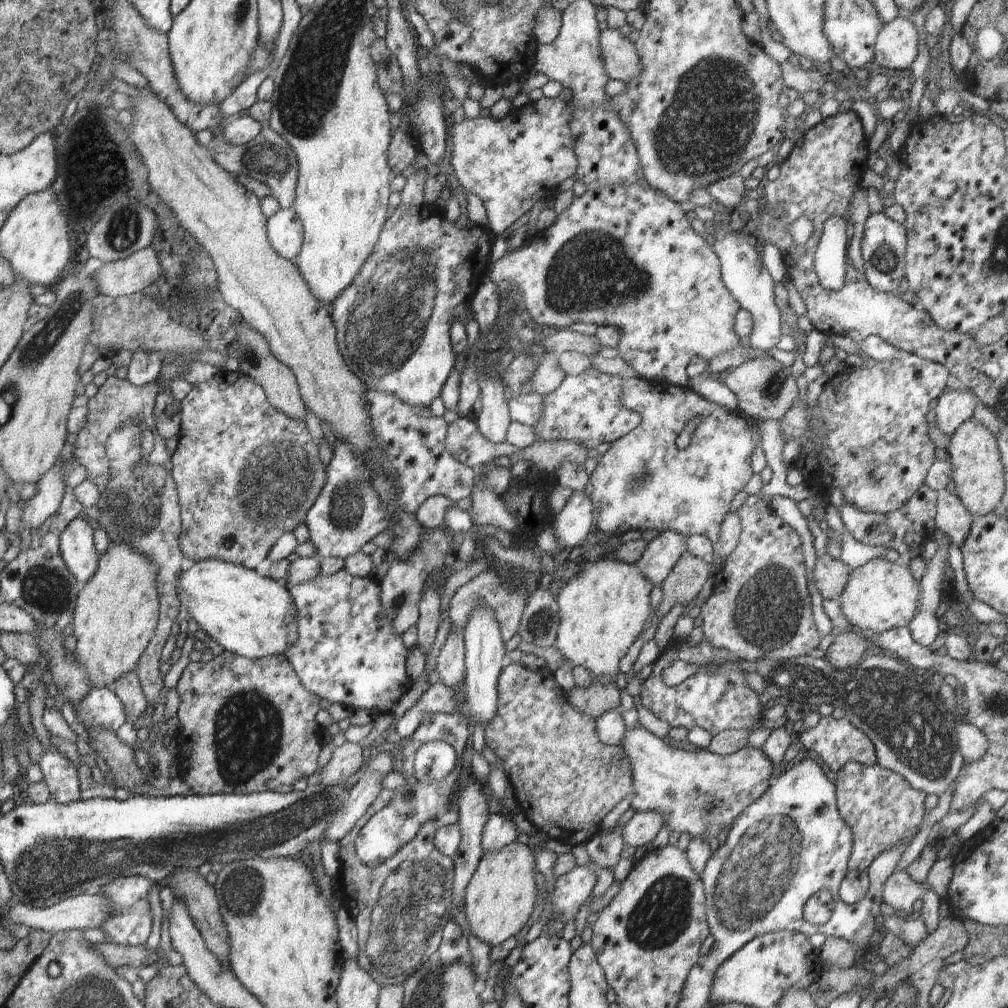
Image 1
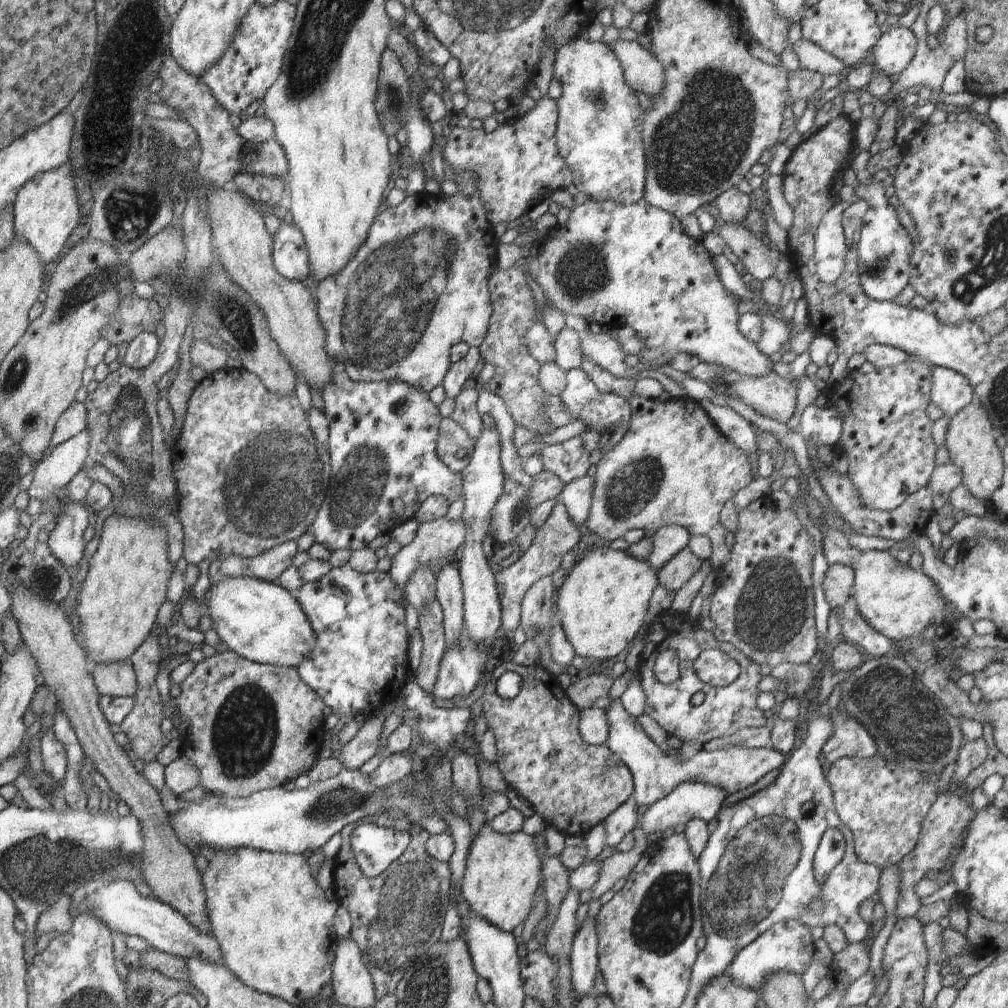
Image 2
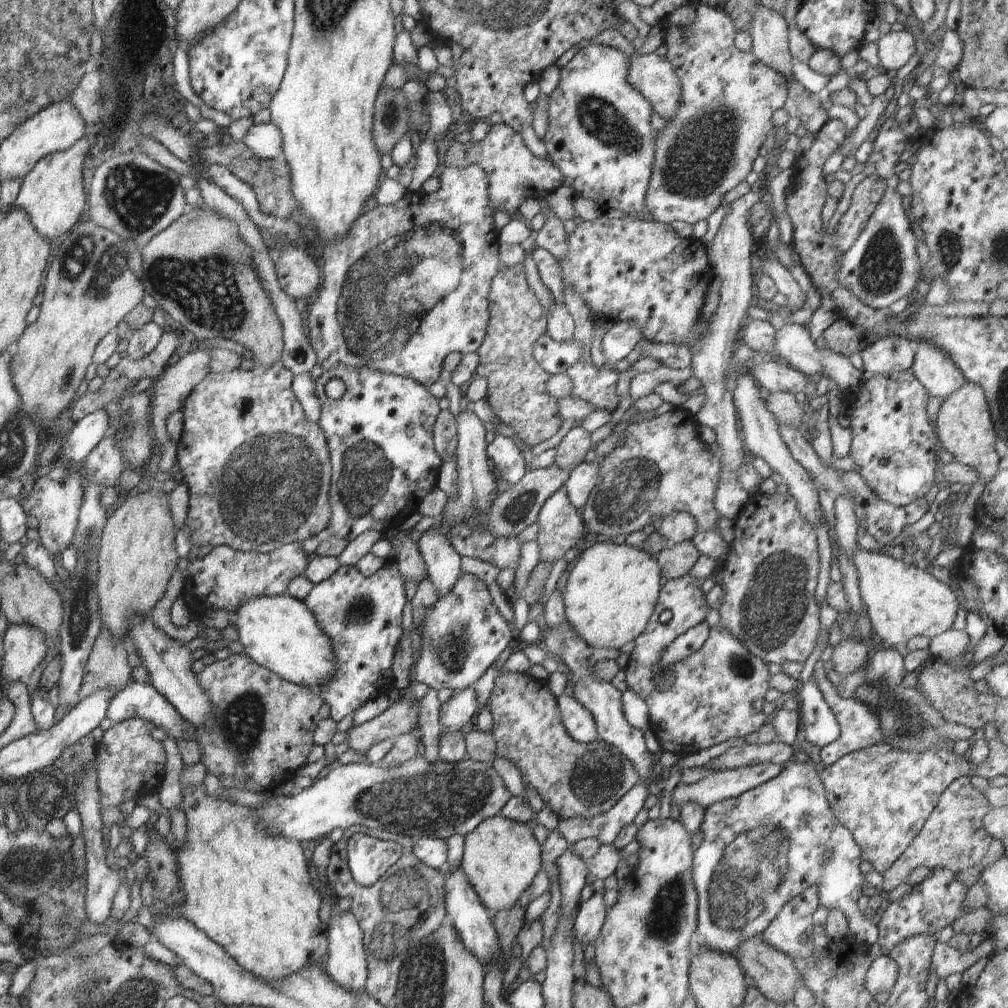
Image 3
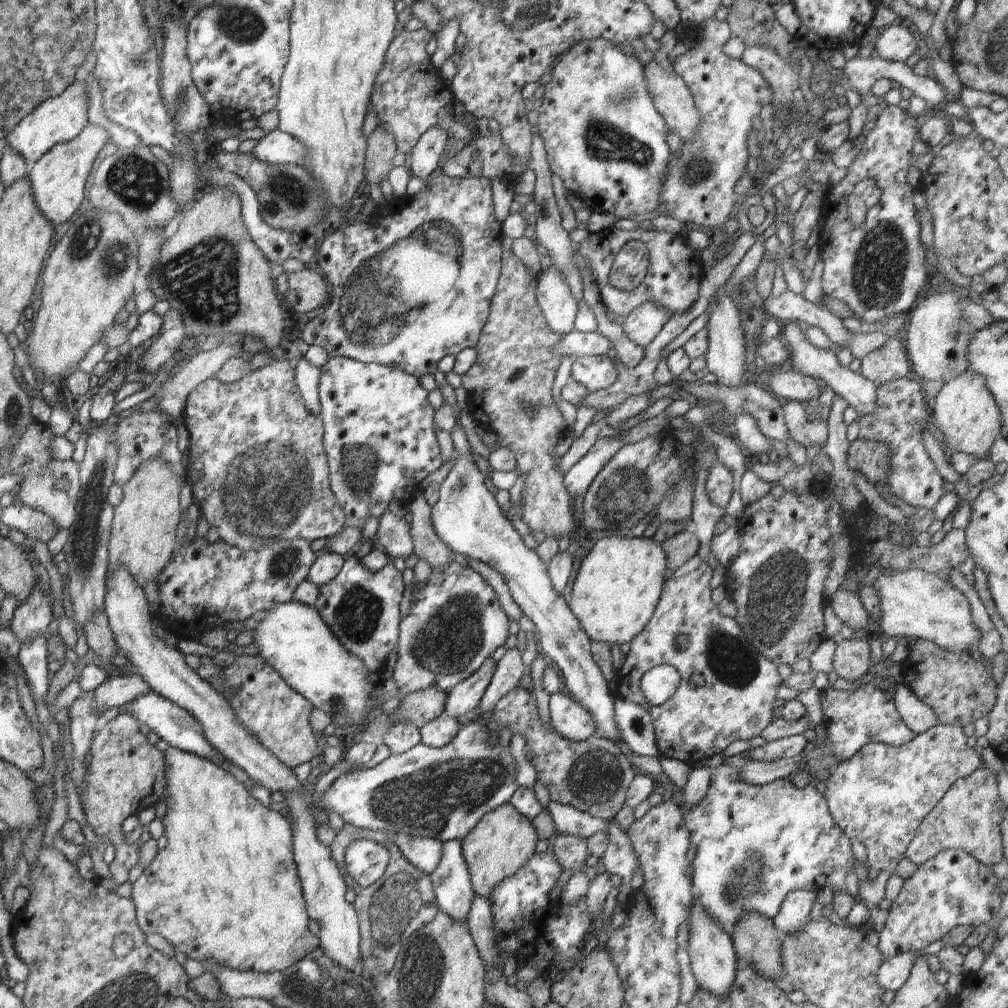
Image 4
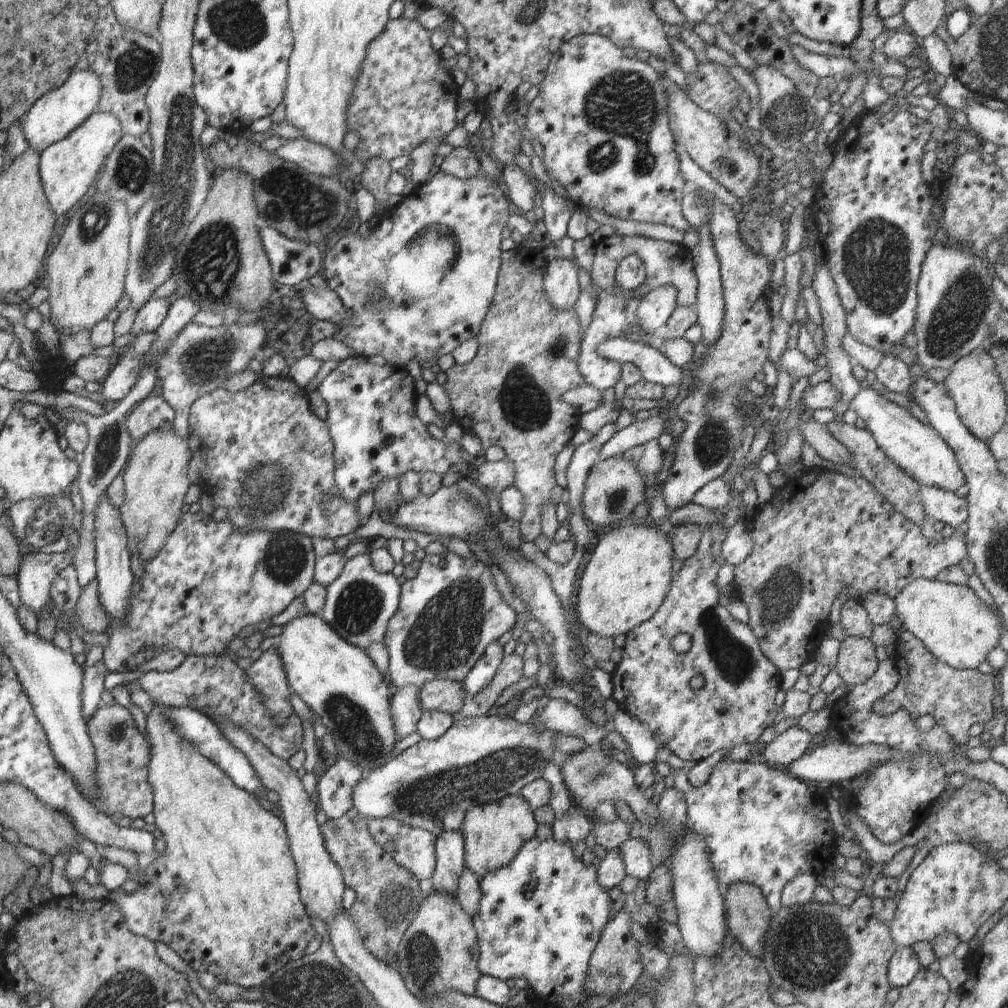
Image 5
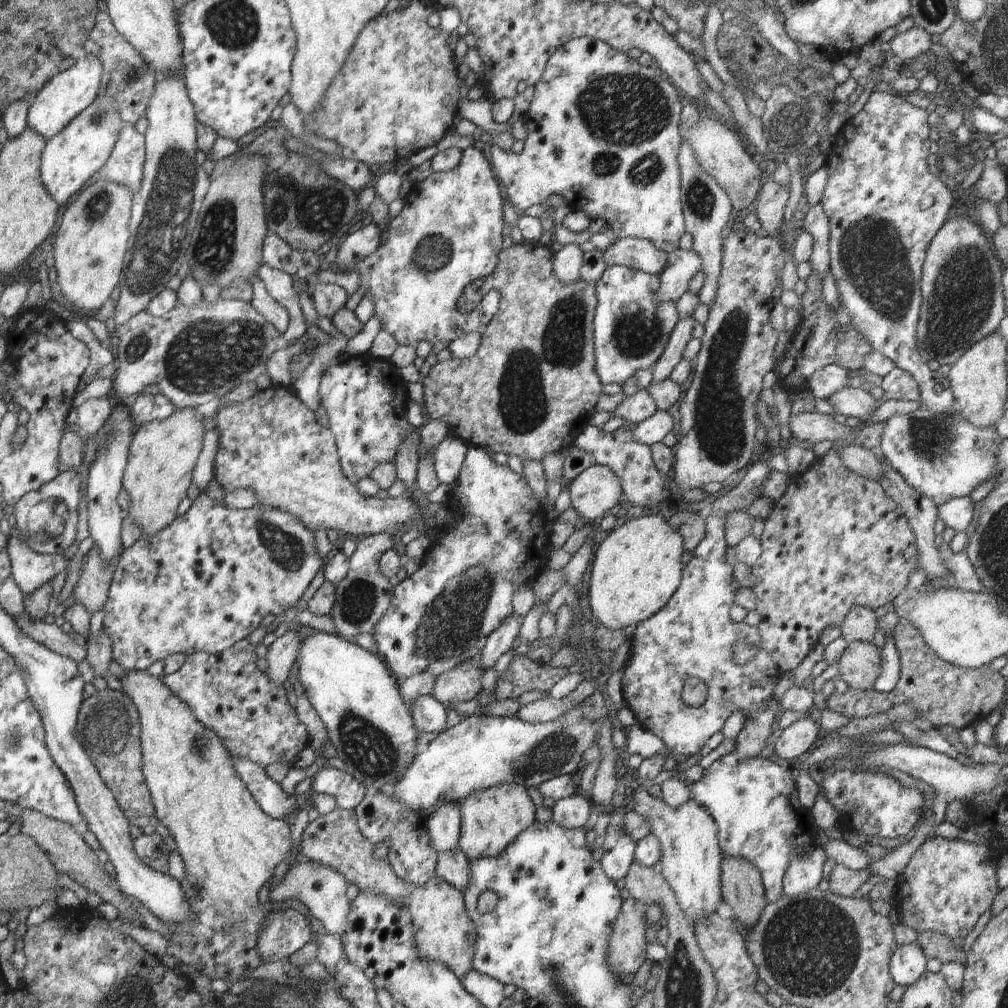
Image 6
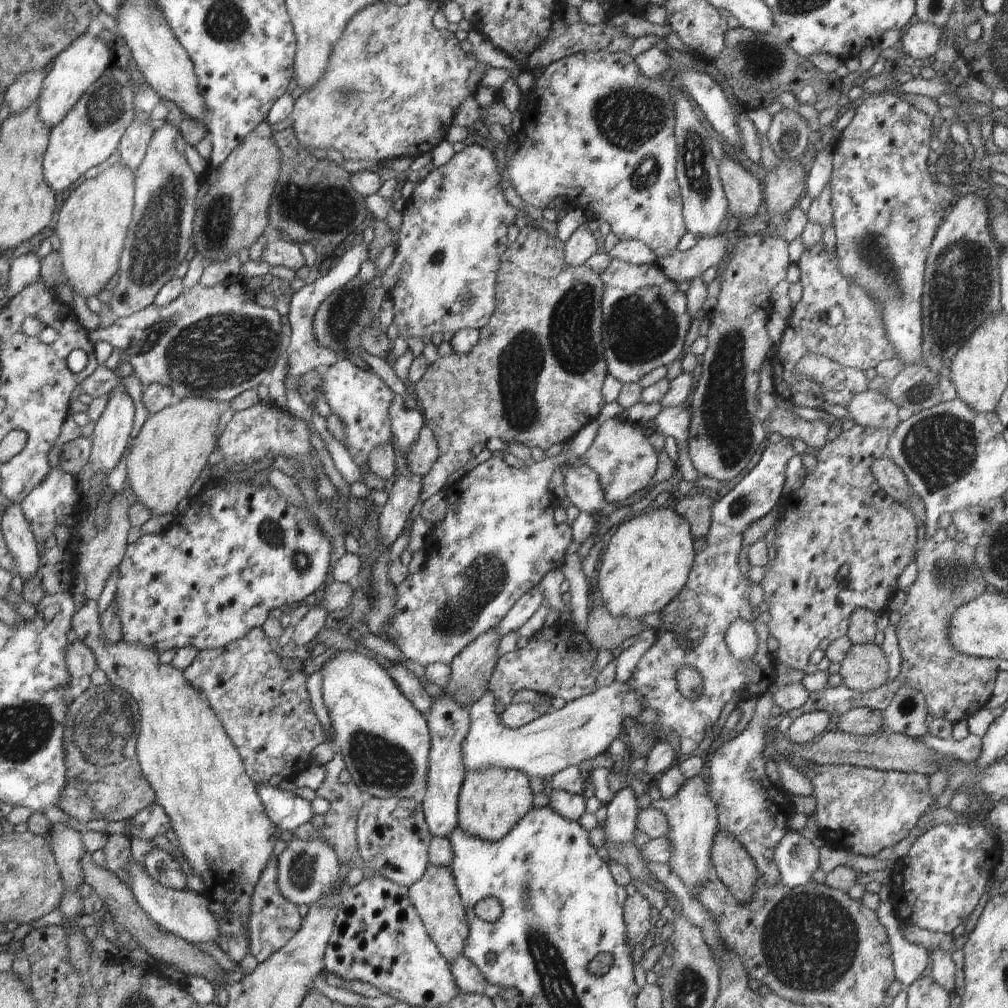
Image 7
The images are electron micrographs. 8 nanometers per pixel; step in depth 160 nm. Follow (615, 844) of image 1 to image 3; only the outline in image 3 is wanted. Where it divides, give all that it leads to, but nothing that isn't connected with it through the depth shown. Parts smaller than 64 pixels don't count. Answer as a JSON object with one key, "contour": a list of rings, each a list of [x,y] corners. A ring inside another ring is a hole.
{"contour":[[[637,783],[611,810],[599,816],[560,819],[558,832],[564,836],[569,845],[580,840],[596,838],[601,845],[613,845],[620,830],[636,820],[650,791]]]}

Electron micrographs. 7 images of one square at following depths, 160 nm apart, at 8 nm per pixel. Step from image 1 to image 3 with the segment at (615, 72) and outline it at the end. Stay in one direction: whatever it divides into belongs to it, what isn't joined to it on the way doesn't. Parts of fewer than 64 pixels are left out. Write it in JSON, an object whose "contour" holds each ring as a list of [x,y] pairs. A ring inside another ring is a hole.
{"contour":[[[654,53],[630,54],[626,60],[628,84],[646,98],[653,112],[664,120],[672,120],[678,112],[682,88],[670,62]]]}

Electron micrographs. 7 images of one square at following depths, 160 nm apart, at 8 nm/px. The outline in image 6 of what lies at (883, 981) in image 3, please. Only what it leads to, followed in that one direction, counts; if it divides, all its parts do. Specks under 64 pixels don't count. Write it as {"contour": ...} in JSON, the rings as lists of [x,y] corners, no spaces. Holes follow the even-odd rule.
{"contour":[[[917,944],[898,945],[890,960],[890,975],[897,985],[910,987],[927,972],[927,961]]]}

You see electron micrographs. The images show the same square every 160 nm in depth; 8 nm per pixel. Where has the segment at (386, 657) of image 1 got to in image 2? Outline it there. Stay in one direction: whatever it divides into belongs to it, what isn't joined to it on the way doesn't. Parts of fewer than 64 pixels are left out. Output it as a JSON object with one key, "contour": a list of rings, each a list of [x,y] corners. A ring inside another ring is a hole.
{"contour":[[[347,563],[338,568],[331,568],[331,570],[323,578],[320,578],[320,580],[312,583],[305,583],[299,590],[296,590],[291,594],[300,604],[304,614],[306,614],[307,620],[316,636],[316,645],[313,652],[296,670],[299,673],[300,679],[322,698],[325,706],[331,708],[334,715],[339,718],[343,715],[370,716],[372,713],[376,712],[379,707],[384,706],[384,704],[395,702],[400,698],[400,692],[402,691],[404,684],[407,684],[408,678],[411,676],[409,658],[407,656],[410,635],[407,633],[405,624],[405,609],[407,602],[388,573],[378,572],[377,570],[372,573],[358,573],[356,570],[350,568]]]}

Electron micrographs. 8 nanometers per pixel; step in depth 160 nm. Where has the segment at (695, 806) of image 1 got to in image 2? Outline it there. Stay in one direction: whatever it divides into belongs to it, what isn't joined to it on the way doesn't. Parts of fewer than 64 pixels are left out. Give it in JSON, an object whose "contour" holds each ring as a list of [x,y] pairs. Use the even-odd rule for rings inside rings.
{"contour":[[[619,699],[609,703],[603,709],[609,729],[605,746],[630,770],[633,777],[633,794],[638,806],[654,805],[685,781],[712,784],[722,788],[729,796],[755,784],[768,772],[779,770],[785,764],[785,755],[770,746],[758,749],[729,747],[710,753],[702,750],[688,762],[684,762],[682,758],[674,760],[650,740],[637,718],[626,713]]]}

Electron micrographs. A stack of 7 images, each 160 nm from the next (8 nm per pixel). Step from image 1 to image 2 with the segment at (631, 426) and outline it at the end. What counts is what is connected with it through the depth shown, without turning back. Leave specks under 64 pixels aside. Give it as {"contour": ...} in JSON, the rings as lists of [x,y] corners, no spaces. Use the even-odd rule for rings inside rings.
{"contour":[[[580,367],[571,369],[566,374],[568,375],[566,389],[560,394],[560,399],[573,420],[582,420],[588,430],[597,431],[601,434],[606,431],[613,434],[618,428],[630,421],[631,407],[624,398],[617,396],[616,393],[600,393],[588,374],[583,372]]]}

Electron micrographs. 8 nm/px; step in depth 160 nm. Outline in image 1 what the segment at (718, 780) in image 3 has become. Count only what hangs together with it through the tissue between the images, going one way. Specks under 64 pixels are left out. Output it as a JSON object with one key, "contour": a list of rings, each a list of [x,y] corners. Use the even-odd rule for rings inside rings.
{"contour":[[[638,811],[623,826],[624,842],[641,848],[652,843],[666,824],[666,817],[660,811]]]}

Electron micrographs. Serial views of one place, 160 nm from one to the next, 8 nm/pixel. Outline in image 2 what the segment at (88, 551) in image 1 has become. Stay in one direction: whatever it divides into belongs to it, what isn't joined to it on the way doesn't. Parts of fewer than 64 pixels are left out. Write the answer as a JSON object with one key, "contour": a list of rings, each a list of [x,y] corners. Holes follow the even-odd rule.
{"contour":[[[70,501],[57,512],[57,522],[50,532],[48,547],[66,568],[76,567],[83,558],[83,534],[89,526],[89,515],[90,511],[84,506],[84,502]]]}

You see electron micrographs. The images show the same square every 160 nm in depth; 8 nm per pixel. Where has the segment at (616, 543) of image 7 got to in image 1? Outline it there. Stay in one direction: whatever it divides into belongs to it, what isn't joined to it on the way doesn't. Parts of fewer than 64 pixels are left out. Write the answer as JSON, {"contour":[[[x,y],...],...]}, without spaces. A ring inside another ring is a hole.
{"contour":[[[611,553],[596,562],[588,561],[557,595],[559,627],[555,648],[574,667],[584,666],[590,680],[597,681],[602,675],[614,679],[619,673],[618,663],[645,628],[653,586],[636,565],[622,562]]]}

